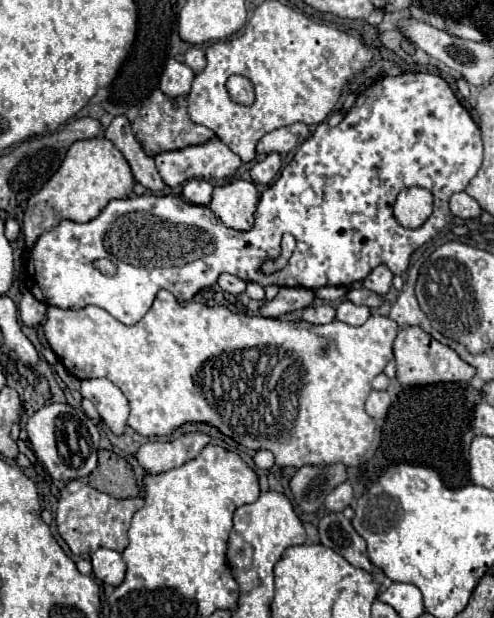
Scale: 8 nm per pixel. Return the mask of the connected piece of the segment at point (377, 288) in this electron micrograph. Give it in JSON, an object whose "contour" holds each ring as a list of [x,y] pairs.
{"contour":[[[378,265],[366,279],[364,279],[364,287],[378,293],[378,295],[386,295],[392,287],[392,271],[386,265]]]}

